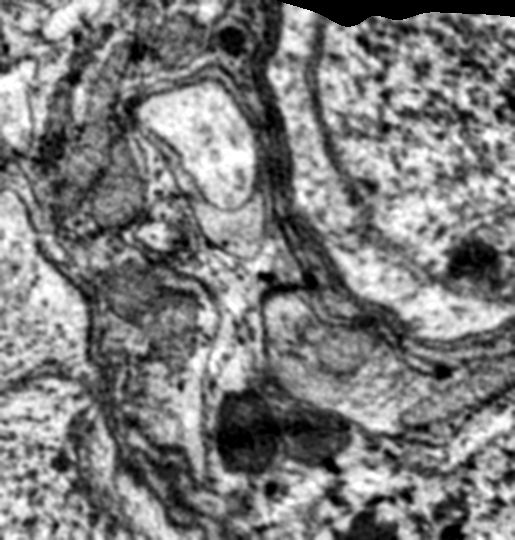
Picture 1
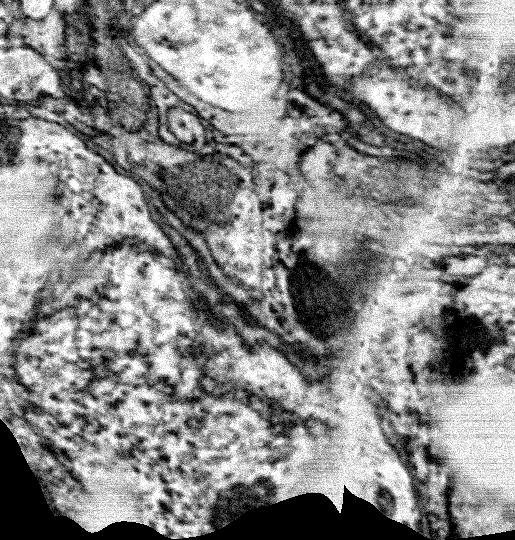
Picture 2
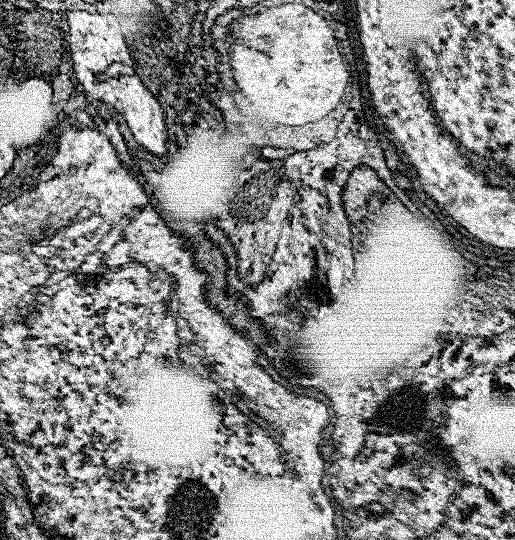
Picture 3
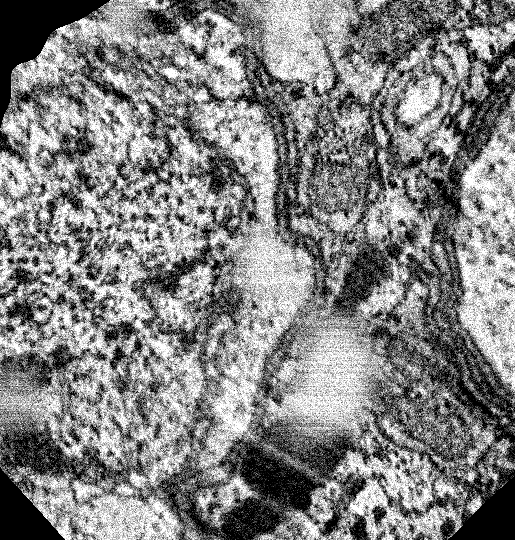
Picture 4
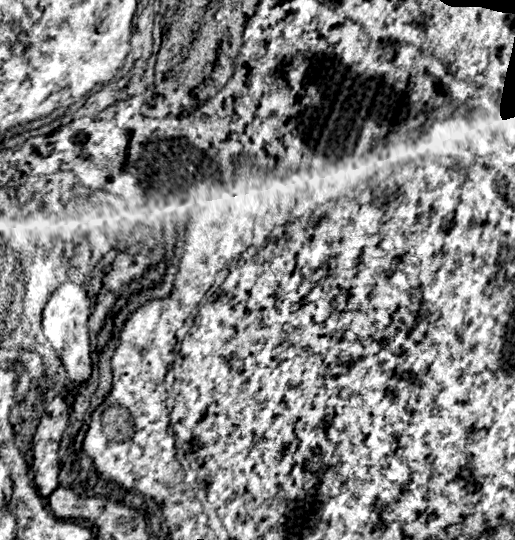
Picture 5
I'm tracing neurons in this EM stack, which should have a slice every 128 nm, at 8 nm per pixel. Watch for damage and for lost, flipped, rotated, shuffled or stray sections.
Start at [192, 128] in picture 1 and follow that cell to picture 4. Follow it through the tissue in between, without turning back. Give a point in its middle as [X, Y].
[419, 99]

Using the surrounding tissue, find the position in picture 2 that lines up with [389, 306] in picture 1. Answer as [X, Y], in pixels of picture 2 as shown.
[421, 146]

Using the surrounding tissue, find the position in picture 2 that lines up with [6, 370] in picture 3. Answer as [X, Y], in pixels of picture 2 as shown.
[15, 389]

